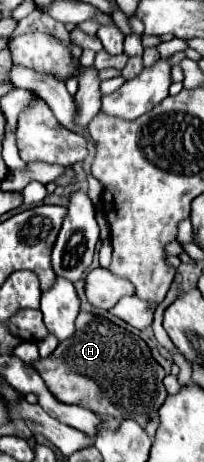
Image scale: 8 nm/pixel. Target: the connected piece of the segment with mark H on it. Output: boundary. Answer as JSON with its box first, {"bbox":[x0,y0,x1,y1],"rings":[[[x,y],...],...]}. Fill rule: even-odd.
{"bbox":[33,313,167,427],"rings":[[[79,313],[75,325],[77,329],[71,339],[61,341],[49,357],[33,365],[47,389],[61,403],[73,403],[91,409],[97,415],[135,419],[141,427],[145,427],[153,417],[157,417],[157,411],[167,397],[163,387],[163,367],[151,357],[151,351],[141,337],[103,317]]]}

